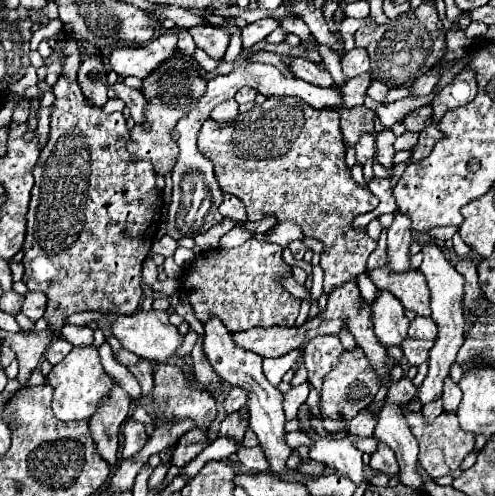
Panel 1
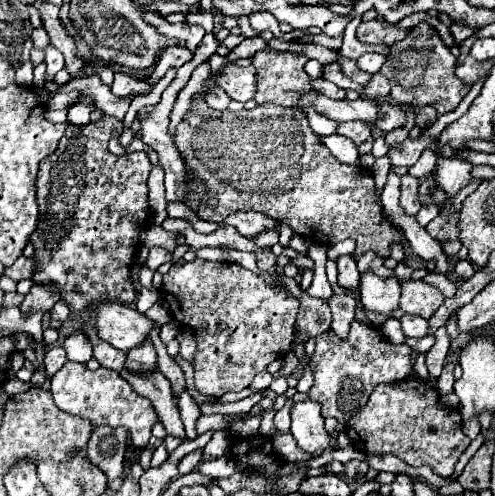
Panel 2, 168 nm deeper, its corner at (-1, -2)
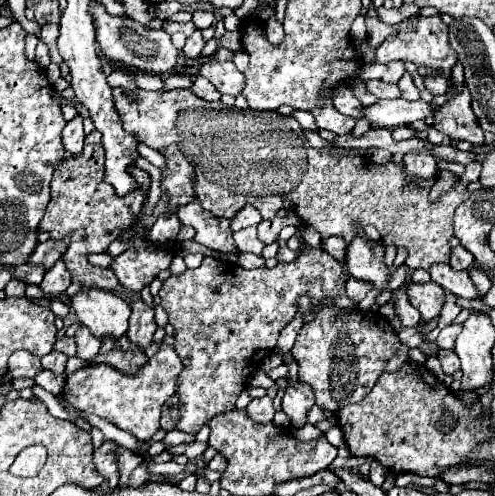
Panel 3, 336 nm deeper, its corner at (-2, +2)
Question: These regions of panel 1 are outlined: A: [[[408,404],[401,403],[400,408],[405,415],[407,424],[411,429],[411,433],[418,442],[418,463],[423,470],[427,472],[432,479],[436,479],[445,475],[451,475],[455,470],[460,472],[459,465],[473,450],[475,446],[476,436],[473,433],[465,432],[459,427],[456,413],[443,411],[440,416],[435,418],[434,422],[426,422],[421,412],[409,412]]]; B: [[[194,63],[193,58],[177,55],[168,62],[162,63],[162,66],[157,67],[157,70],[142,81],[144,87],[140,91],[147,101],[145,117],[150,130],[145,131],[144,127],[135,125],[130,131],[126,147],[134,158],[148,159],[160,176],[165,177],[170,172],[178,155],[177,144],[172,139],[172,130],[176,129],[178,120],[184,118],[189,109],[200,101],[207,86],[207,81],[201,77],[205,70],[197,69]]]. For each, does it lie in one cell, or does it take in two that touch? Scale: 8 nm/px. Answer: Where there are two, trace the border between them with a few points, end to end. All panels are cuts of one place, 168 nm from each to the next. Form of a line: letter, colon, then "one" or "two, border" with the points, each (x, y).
A: one
B: one

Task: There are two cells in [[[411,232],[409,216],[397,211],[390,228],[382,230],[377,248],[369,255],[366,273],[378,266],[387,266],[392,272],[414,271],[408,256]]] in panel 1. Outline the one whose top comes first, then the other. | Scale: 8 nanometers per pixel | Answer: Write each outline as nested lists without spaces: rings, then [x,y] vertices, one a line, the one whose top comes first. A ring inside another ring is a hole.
[[[394,214],[394,220],[390,228],[386,229],[388,252],[386,254],[388,270],[392,272],[414,271],[408,256],[410,244],[412,244],[412,228],[410,218],[406,214]]]
[[[386,229],[382,230],[382,233],[380,235],[377,248],[371,252],[369,255],[368,261],[367,261],[367,268],[366,273],[369,273],[370,270],[373,270],[374,268],[377,268],[378,266],[386,266],[387,263],[387,257],[386,254],[388,252],[388,242],[387,242],[387,235],[386,235]]]

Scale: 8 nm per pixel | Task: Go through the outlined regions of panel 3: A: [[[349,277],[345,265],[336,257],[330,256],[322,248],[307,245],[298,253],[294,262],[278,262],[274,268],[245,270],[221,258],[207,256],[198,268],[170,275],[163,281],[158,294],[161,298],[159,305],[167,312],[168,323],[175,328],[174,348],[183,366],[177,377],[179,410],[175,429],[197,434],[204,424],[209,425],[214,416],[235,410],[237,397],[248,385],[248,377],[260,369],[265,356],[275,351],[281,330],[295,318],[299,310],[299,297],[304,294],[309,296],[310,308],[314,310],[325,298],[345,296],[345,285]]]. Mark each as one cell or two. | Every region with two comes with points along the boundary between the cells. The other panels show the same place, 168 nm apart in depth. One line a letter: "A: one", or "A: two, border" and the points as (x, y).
A: one

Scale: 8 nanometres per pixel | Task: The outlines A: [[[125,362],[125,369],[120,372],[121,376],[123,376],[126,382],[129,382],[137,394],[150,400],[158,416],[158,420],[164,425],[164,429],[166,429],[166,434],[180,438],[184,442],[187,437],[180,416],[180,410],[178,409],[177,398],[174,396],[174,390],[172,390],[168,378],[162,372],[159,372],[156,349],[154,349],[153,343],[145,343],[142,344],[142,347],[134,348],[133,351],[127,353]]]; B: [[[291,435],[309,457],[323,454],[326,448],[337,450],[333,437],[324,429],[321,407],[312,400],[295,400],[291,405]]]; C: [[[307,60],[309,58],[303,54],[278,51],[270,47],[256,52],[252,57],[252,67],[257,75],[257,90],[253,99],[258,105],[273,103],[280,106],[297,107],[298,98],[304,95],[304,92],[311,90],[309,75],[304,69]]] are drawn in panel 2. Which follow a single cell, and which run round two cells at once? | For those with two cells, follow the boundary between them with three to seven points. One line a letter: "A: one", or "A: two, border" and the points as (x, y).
A: two, border (125, 369), (135, 374), (149, 374), (156, 370), (158, 371)
B: one
C: one

